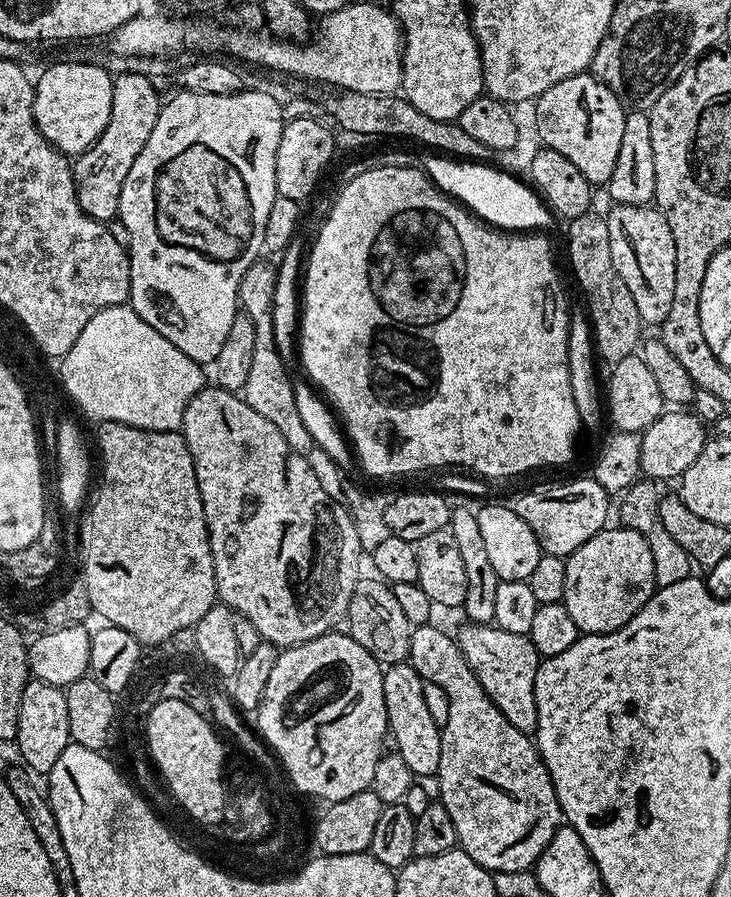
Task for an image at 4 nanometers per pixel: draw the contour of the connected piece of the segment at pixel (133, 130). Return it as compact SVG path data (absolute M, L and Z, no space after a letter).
M122 73L112 81L112 105L108 124L98 139L86 151L79 153L72 164L78 206L82 206L82 210L90 218L101 222L117 219L126 174L130 174L130 166L134 166L138 154L142 154L142 146L146 146L150 139L154 122L158 122L162 99L156 93L155 86L157 85L152 78L136 73Z

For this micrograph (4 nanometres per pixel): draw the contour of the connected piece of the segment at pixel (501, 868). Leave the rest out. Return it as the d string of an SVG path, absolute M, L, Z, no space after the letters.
M429 622L413 627L407 663L411 664L425 684L440 686L449 700L449 714L440 730L442 758L435 775L435 779L440 780L439 803L446 806L454 821L459 847L470 854L474 862L493 874L531 869L542 850L546 850L550 838L554 838L562 826L562 813L554 782L529 733L518 730L518 726L510 726L506 714L502 714L486 690L482 690L482 682L478 682L474 670L470 670L455 635L451 631L443 632L434 625Z

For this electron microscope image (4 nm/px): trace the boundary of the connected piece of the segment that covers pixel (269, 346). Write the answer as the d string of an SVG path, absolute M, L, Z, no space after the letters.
M261 258L252 263L250 270L246 270L240 283L238 304L253 322L255 331L254 359L251 361L250 374L247 375L242 395L251 408L258 410L258 414L262 414L262 418L271 422L277 428L278 434L286 438L286 446L290 451L307 454L314 447L314 443L301 415L298 414L294 380L290 371L283 365L278 346L275 345L272 299L275 296L276 273L277 265L273 261L271 264L267 258Z

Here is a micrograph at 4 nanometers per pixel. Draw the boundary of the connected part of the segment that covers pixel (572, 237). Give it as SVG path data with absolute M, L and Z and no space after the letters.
M590 210L578 218L567 221L568 227L568 264L588 299L587 315L590 317L591 337L594 352L605 360L608 366L622 362L622 358L633 355L641 343L640 328L642 321L634 297L626 290L626 282L618 278L614 270L614 258L610 258L610 230L608 221L596 210Z

